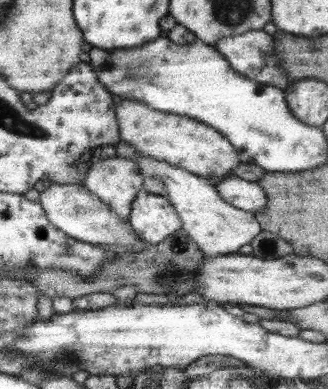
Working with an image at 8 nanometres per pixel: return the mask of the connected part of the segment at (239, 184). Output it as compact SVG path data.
M236 174L222 178L216 185L217 191L234 207L256 213L265 209L269 203L265 189L258 182L246 181Z

